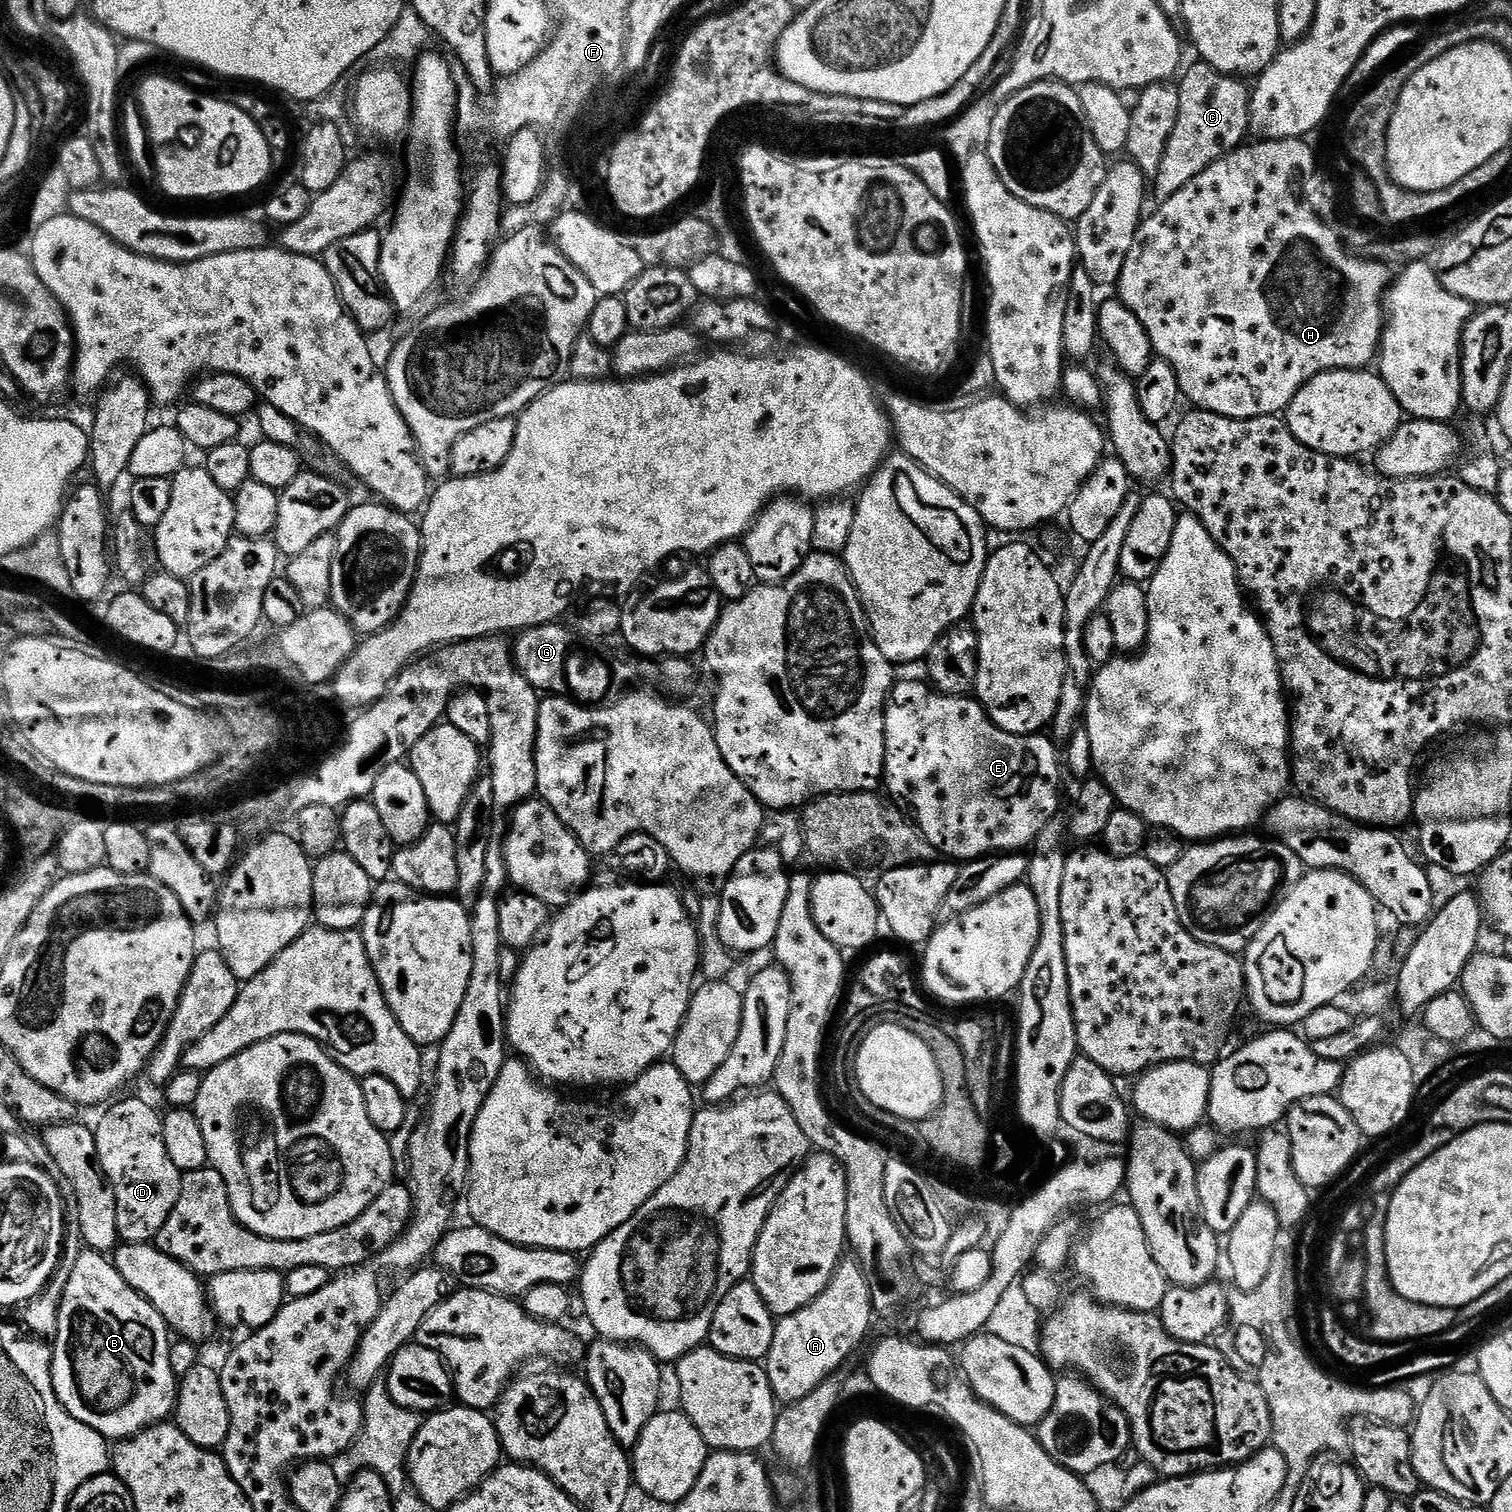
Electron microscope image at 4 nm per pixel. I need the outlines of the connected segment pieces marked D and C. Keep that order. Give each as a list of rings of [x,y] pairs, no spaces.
[[[119,1100],[94,1124],[96,1158],[114,1190],[121,1241],[146,1244],[155,1241],[162,1226],[166,1226],[166,1218],[170,1218],[170,1210],[178,1202],[182,1174],[170,1162],[170,1154],[166,1154],[161,1113],[156,1113],[144,1100]]]
[[[1196,62],[1186,72],[1178,80],[1178,122],[1174,126],[1174,134],[1170,134],[1170,142],[1166,142],[1166,154],[1162,154],[1162,166],[1158,166],[1158,174],[1154,178],[1157,201],[1160,202],[1178,194],[1186,182],[1198,178],[1206,166],[1220,159],[1224,153],[1241,147],[1250,132],[1248,107],[1252,97],[1249,85],[1244,85],[1247,83],[1243,79],[1228,76],[1203,62]]]

